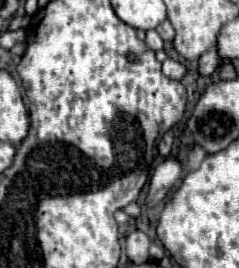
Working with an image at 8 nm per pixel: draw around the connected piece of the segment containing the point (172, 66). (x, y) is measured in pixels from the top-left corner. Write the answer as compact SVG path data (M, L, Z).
M168 57L168 59L162 63L162 73L164 73L166 77L170 77L170 79L180 81L180 79L184 77L186 69L184 69L184 65L182 65L180 61L174 61L174 59L170 59L170 57Z

